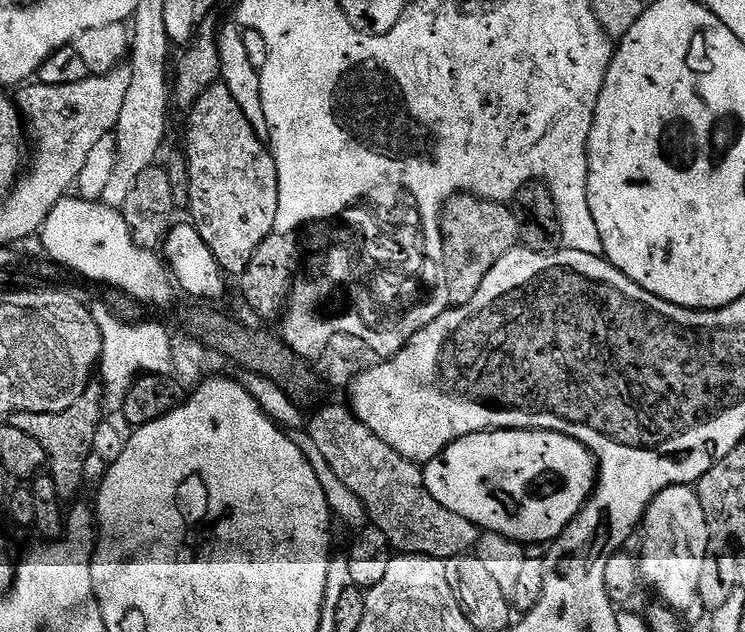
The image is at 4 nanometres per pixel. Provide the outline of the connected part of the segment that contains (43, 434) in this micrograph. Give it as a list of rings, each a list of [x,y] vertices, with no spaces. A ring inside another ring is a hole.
[[[100,382],[89,383],[88,389],[65,412],[13,412],[10,422],[18,430],[30,434],[46,450],[47,475],[52,477],[54,486],[58,486],[61,501],[75,501],[80,487],[84,484],[84,471],[88,468],[88,459],[92,456],[92,447],[96,444],[96,435],[100,432],[100,419],[106,416],[104,388]]]

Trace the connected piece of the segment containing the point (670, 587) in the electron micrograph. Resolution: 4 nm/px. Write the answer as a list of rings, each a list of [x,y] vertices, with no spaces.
[[[691,485],[667,487],[648,504],[640,524],[642,554],[639,565],[643,581],[658,594],[657,599],[673,610],[688,608],[697,601],[698,586],[706,575],[710,533],[701,500]]]

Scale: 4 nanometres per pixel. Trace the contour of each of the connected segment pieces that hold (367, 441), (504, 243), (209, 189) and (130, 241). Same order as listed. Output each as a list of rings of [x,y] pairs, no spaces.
[[[325,403],[311,413],[306,424],[314,446],[322,450],[322,458],[330,462],[330,470],[362,498],[368,511],[368,519],[392,543],[400,554],[433,556],[445,561],[471,549],[482,532],[462,514],[446,510],[426,490],[421,465],[407,460],[398,450],[386,446],[382,438],[375,436],[351,407]]]
[[[471,194],[449,198],[440,213],[440,236],[444,240],[444,269],[448,279],[448,302],[455,306],[470,302],[482,286],[482,278],[494,270],[498,258],[520,244],[520,223],[507,203],[482,200]]]
[[[223,82],[210,85],[206,94],[194,102],[187,112],[188,150],[186,157],[189,168],[189,204],[187,211],[192,212],[190,223],[202,234],[202,242],[210,246],[210,252],[220,264],[220,269],[229,277],[239,277],[246,271],[258,246],[276,231],[278,218],[278,170],[269,145],[250,126],[242,106],[234,102],[234,94],[226,90]]]
[[[74,194],[64,196],[47,215],[46,222],[38,233],[38,240],[42,242],[45,250],[43,253],[63,269],[78,272],[92,282],[108,284],[110,288],[125,293],[140,304],[148,302],[152,306],[164,308],[172,300],[174,280],[163,259],[153,249],[141,247],[133,238],[123,213],[103,201],[84,200]]]

